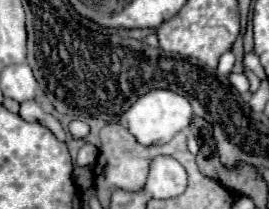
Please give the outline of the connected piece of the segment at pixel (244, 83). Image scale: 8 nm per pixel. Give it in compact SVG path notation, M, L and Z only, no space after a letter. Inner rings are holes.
M230 72L228 80L230 80L230 84L232 84L232 86L234 86L234 88L236 88L240 94L248 92L250 82L248 82L248 78L246 78L246 74L244 74L244 72Z

